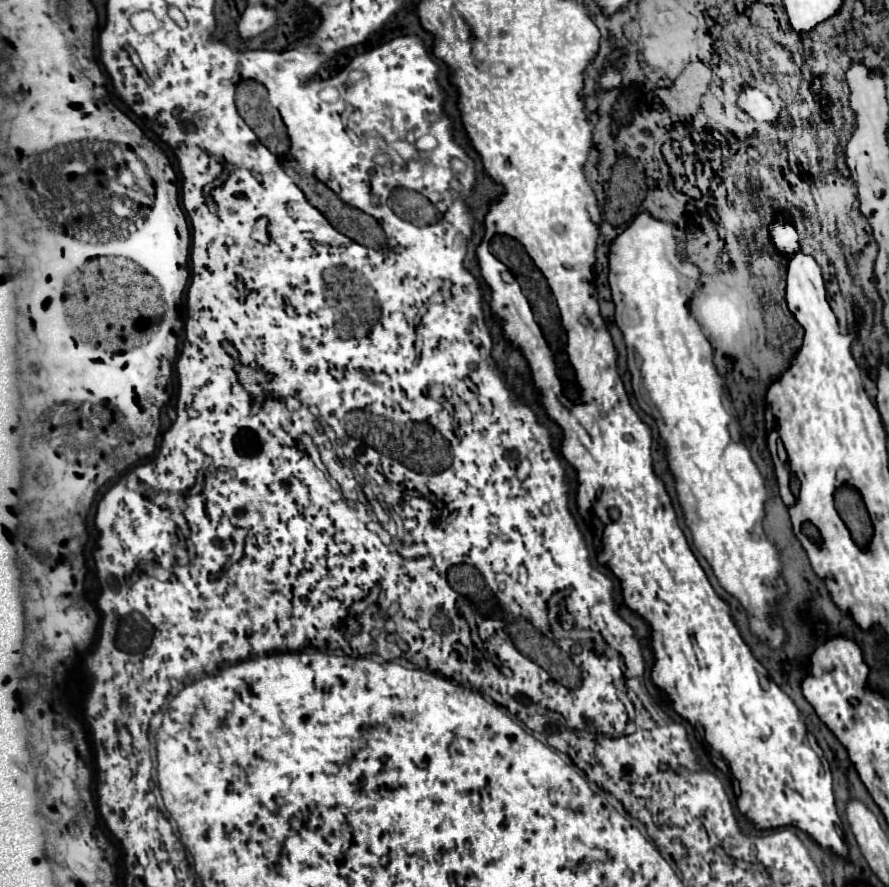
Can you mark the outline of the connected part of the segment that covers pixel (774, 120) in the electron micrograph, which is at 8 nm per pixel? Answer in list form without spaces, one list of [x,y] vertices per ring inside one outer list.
[[[748,87],[738,95],[738,107],[744,109],[756,121],[766,121],[772,125],[780,123],[780,113],[776,111],[774,103],[766,97],[766,93],[754,87]]]

